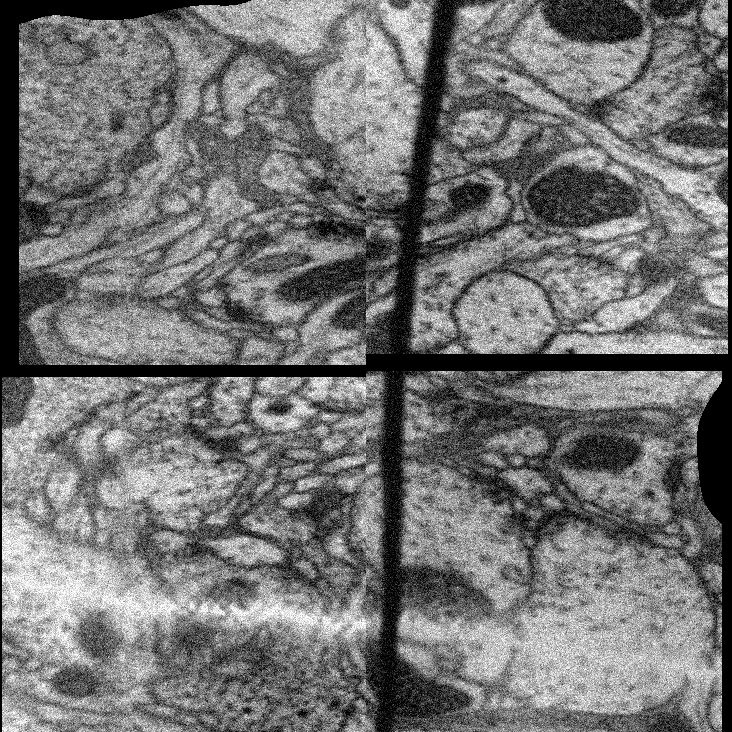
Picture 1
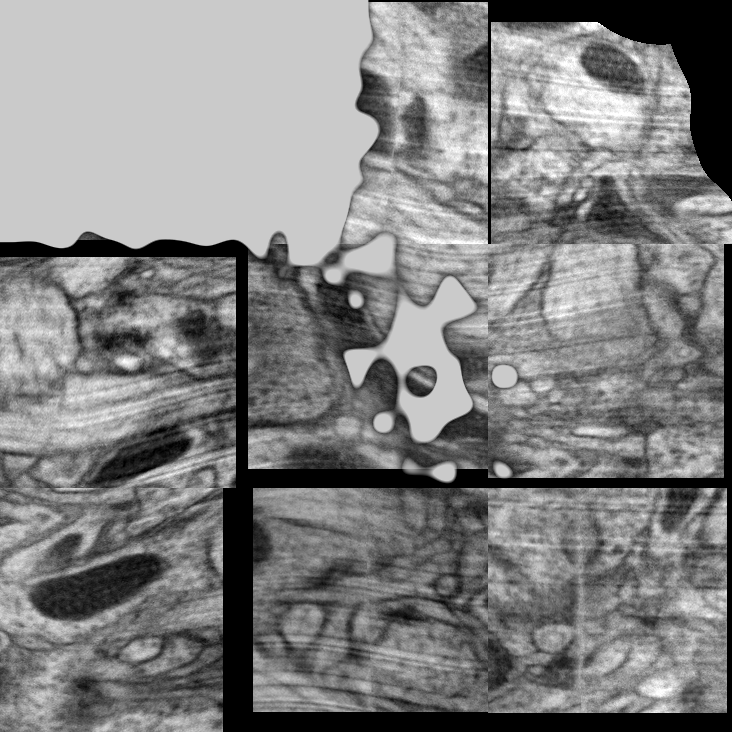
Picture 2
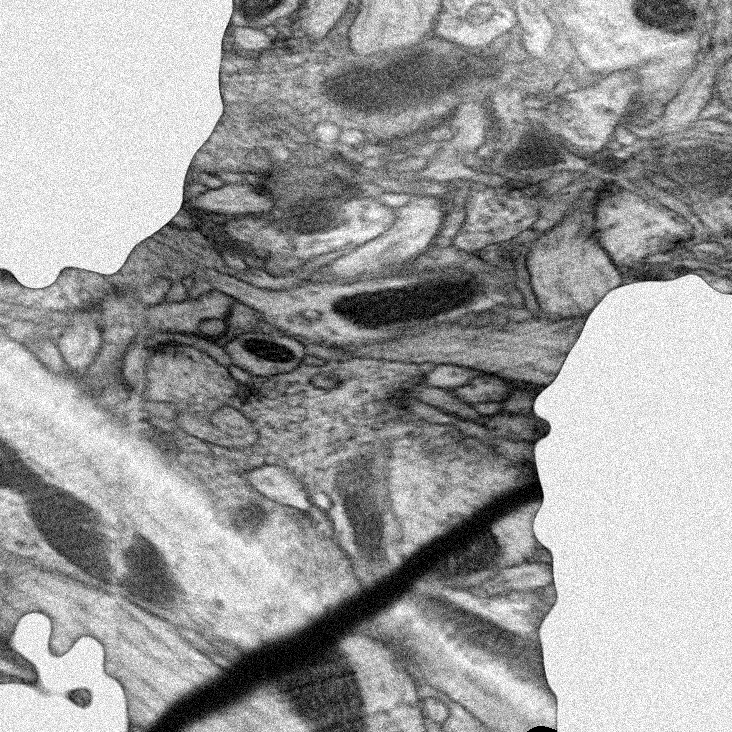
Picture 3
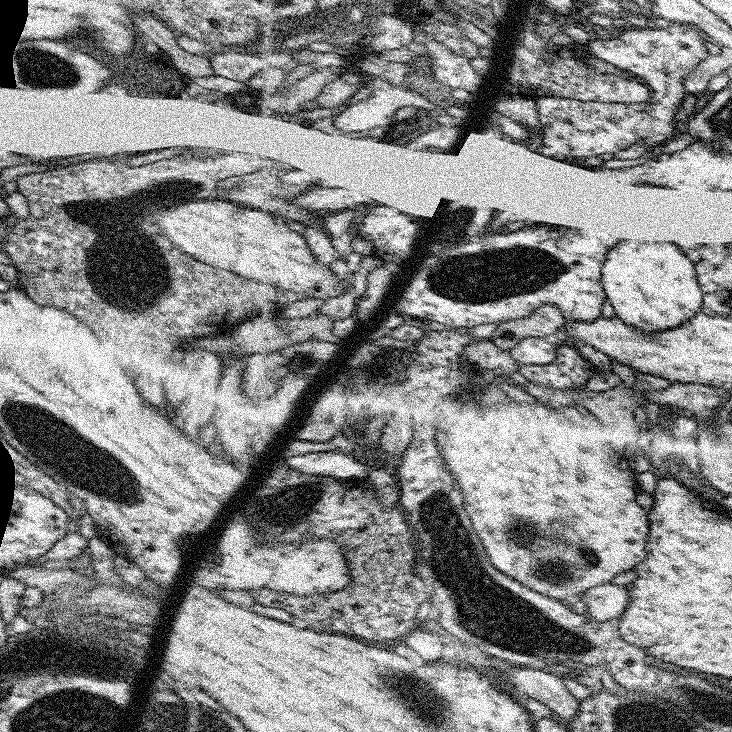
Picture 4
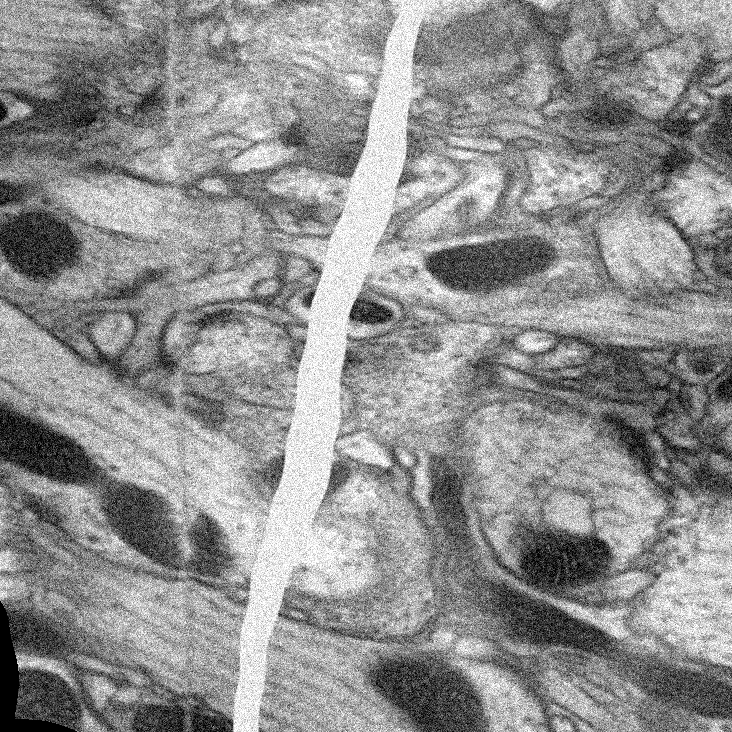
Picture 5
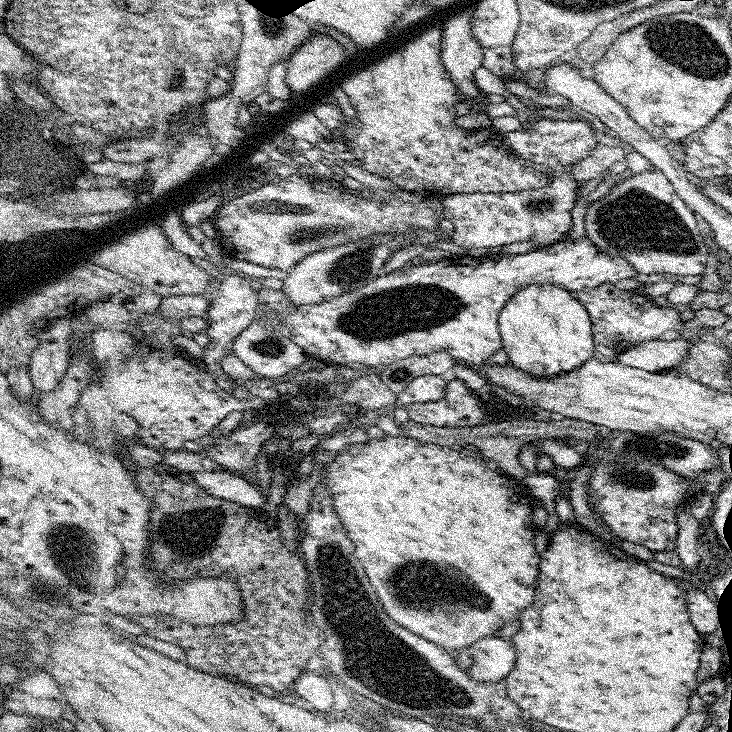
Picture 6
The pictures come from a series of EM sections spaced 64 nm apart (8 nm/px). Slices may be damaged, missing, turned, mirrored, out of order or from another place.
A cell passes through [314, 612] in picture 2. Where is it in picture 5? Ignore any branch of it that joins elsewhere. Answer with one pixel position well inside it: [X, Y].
[108, 334]

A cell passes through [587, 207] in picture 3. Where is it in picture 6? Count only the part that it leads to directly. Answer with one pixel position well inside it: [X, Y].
[545, 331]

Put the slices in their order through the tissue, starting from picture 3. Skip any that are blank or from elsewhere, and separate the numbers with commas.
3, 5, 2, 4, 6, 1

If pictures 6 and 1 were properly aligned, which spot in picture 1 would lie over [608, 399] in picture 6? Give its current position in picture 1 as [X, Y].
[570, 382]

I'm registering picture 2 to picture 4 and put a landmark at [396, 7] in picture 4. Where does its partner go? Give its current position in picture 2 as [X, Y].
[690, 571]

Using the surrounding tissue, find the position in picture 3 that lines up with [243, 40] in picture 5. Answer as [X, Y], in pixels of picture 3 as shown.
[228, 79]

